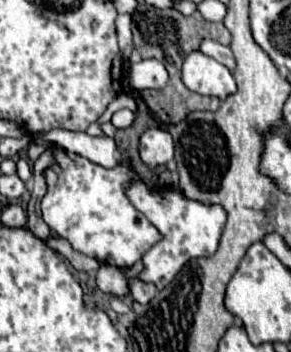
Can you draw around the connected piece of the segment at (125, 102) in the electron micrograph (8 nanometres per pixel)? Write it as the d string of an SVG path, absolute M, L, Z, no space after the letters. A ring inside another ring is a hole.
M120 93L116 98L109 104L104 114L89 127L94 125L93 131L96 131L96 136L104 135L100 129L100 125L106 122L110 122L112 115L122 108L129 108L130 110L137 110L136 102L133 98L126 96L124 93Z

